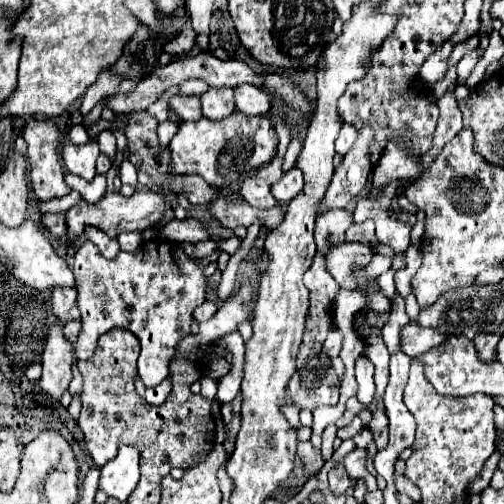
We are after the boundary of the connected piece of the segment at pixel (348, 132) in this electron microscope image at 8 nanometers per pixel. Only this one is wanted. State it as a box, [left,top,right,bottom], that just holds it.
[335,124,356,156]

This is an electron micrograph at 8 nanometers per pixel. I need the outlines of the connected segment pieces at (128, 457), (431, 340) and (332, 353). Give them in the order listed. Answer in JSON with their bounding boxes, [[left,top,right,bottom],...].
[[100,445,140,501],[402,323,448,357],[322,329,342,359]]

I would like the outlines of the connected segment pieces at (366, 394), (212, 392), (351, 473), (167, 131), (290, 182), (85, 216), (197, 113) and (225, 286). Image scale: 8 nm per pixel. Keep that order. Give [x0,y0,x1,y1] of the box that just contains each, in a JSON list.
[[356,355,374,405],[200,375,216,399],[344,449,376,489],[157,120,178,148],[272,167,302,201],[66,189,166,239],[170,95,202,121],[218,223,260,301]]

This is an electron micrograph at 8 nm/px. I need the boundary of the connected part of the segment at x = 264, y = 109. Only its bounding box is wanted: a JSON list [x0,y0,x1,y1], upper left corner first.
[234,85,270,115]

